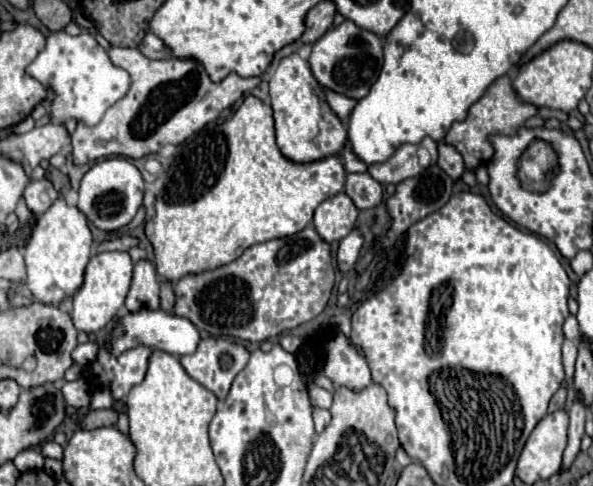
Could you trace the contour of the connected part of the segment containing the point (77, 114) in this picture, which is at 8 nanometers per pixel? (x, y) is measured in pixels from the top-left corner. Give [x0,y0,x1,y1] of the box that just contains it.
[27,32,131,126]

